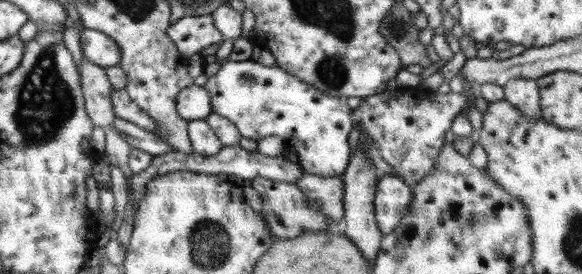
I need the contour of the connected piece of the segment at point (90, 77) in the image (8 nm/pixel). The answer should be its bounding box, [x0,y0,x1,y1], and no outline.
[78,56,116,131]

